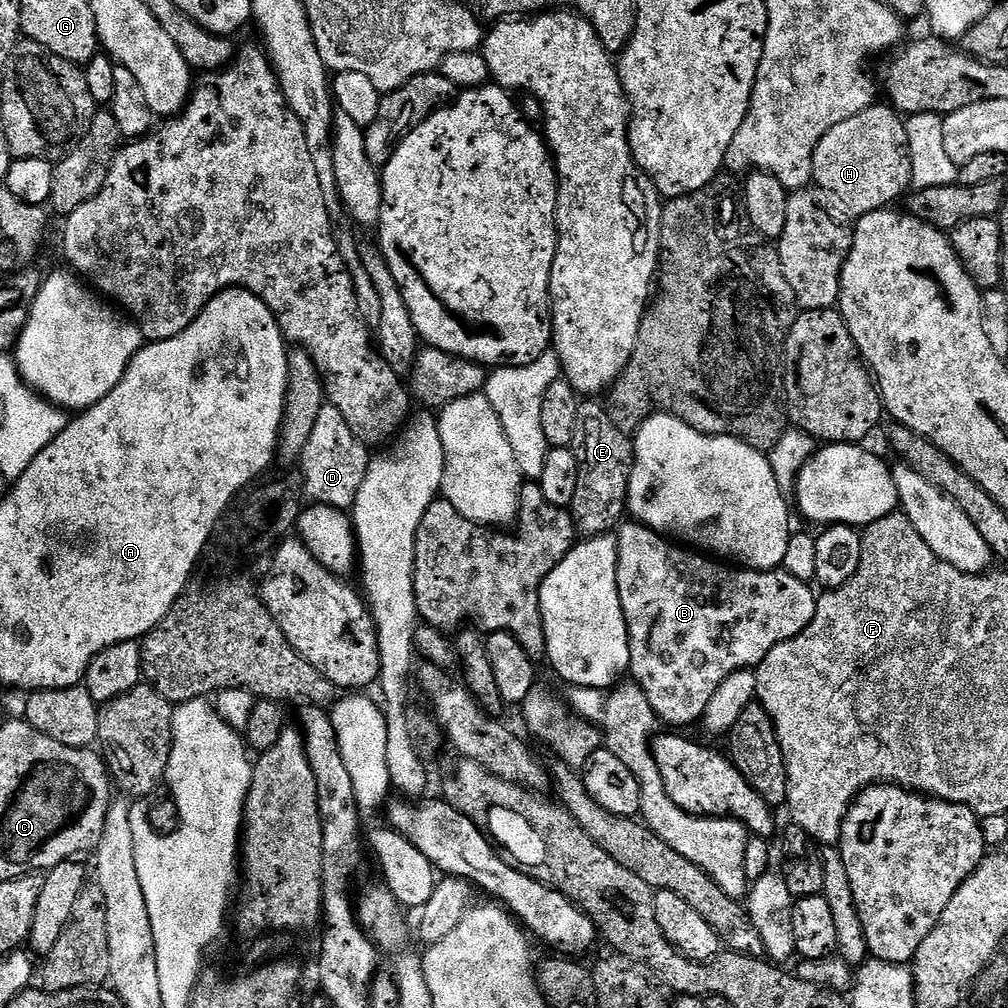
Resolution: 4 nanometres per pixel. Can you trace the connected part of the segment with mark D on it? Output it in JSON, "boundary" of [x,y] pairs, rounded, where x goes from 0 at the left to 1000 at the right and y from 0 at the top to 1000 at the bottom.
{"boundary":[[[323,403],[315,407],[312,427],[308,427],[308,435],[296,457],[301,491],[307,492],[306,496],[314,500],[338,506],[348,505],[355,490],[355,482],[359,482],[366,455],[366,445],[358,440],[355,435],[351,435],[351,431],[347,431],[347,423],[343,423],[339,411],[335,411],[333,405]]]}

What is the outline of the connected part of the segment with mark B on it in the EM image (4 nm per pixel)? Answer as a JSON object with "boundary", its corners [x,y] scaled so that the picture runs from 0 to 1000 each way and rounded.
{"boundary":[[[630,518],[616,519],[610,525],[609,531],[612,538],[613,593],[616,594],[616,601],[620,609],[620,617],[624,629],[625,670],[627,669],[626,674],[629,678],[639,686],[641,692],[645,696],[645,700],[649,704],[651,713],[656,719],[663,718],[659,720],[666,720],[671,724],[679,724],[682,718],[687,718],[689,714],[691,717],[697,711],[698,704],[704,696],[704,692],[708,692],[708,685],[712,685],[712,681],[723,669],[749,664],[758,655],[758,650],[761,647],[768,645],[768,641],[772,641],[776,637],[780,637],[784,633],[796,629],[796,625],[800,625],[800,621],[804,621],[804,617],[808,613],[810,596],[812,594],[811,588],[806,588],[802,584],[805,582],[799,576],[789,575],[783,567],[777,565],[747,567],[744,563],[723,562],[721,559],[711,558],[709,555],[703,554],[693,547],[684,546],[682,543],[656,532],[648,524],[642,524],[639,520],[632,520]]]}

